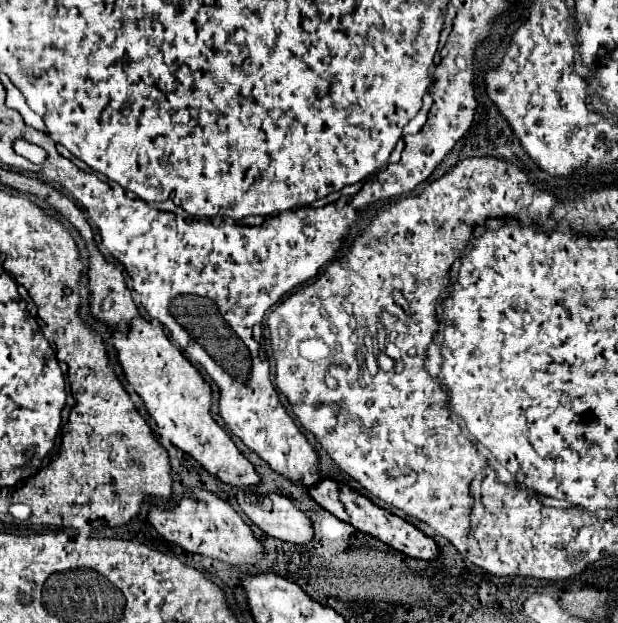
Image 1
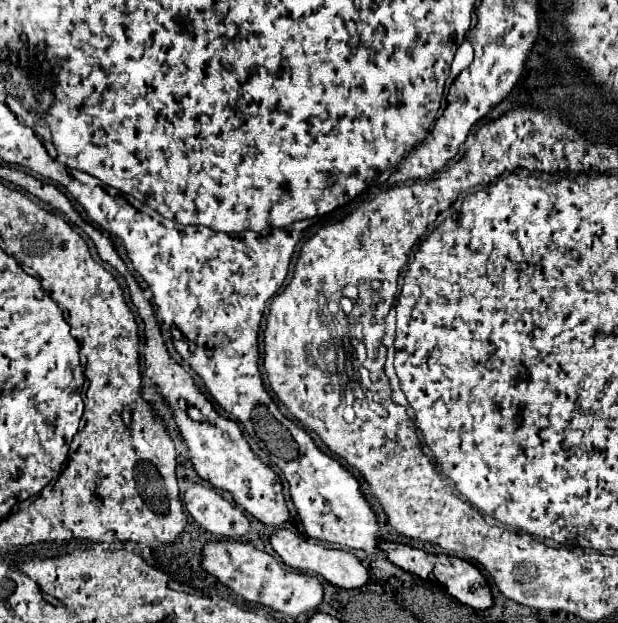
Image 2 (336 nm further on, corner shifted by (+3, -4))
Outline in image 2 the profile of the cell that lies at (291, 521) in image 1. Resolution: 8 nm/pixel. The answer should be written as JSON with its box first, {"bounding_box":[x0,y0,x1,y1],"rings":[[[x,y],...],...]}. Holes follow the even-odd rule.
{"bounding_box":[271,528,369,590],"rings":[[[281,528],[281,530],[275,530],[273,536],[271,536],[271,546],[273,550],[283,558],[283,562],[291,568],[297,568],[297,570],[307,570],[307,572],[313,572],[313,574],[319,574],[323,576],[327,582],[331,582],[333,586],[339,586],[339,588],[345,588],[345,590],[351,590],[351,588],[361,588],[369,582],[369,572],[367,568],[351,554],[351,552],[345,552],[345,550],[333,550],[333,548],[325,548],[321,544],[315,544],[315,542],[307,542],[305,538]]]}

